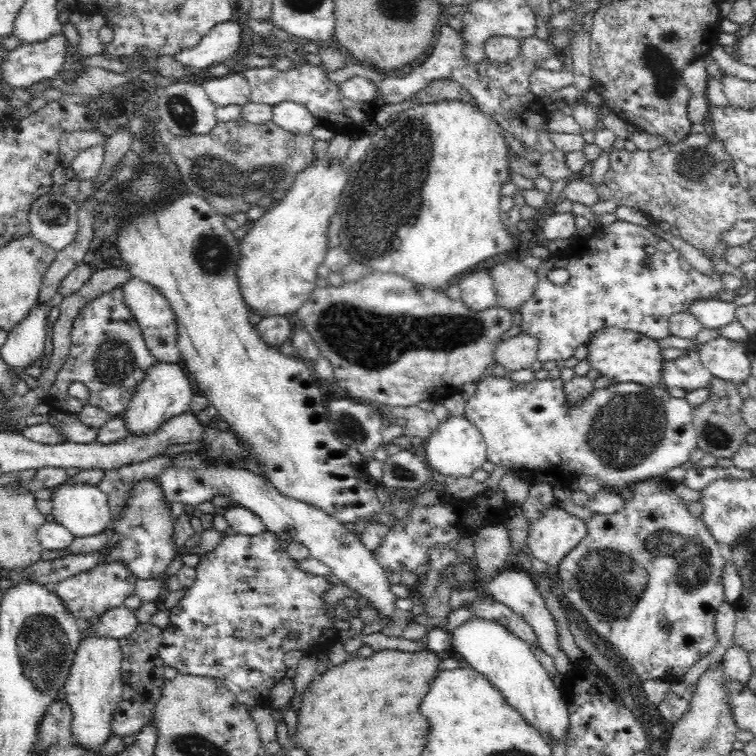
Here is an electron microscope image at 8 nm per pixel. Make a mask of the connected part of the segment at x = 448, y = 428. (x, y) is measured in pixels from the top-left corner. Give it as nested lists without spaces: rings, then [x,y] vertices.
[[[448,414],[447,418],[439,422],[438,428],[426,439],[425,443],[426,450],[426,462],[431,470],[438,470],[440,474],[444,476],[471,476],[472,472],[476,468],[480,468],[483,462],[486,462],[486,445],[484,444],[484,439],[480,429],[472,424],[464,414],[461,416]]]

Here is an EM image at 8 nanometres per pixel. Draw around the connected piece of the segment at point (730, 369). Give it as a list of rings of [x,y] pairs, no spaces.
[[[711,339],[699,347],[700,362],[716,378],[734,385],[745,383],[751,370],[747,344],[748,340]]]

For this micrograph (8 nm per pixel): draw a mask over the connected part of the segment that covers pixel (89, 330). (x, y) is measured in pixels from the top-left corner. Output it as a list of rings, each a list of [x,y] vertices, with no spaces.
[[[122,286],[102,294],[95,300],[86,303],[83,308],[80,308],[79,314],[76,316],[72,326],[70,342],[68,356],[58,373],[54,386],[52,386],[46,398],[47,404],[52,409],[76,414],[83,405],[80,400],[70,398],[68,387],[73,382],[82,382],[90,393],[88,404],[98,406],[98,408],[102,408],[104,412],[108,412],[112,416],[122,416],[123,412],[129,407],[132,398],[136,395],[138,384],[146,376],[148,368],[154,364],[153,355],[144,342],[140,326],[124,303],[124,289],[122,289]]]

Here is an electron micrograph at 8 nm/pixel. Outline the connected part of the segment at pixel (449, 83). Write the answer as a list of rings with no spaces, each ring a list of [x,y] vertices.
[[[436,78],[436,80],[430,80],[424,88],[420,88],[412,98],[404,101],[430,103],[438,100],[461,100],[470,104],[474,98],[453,78]]]

